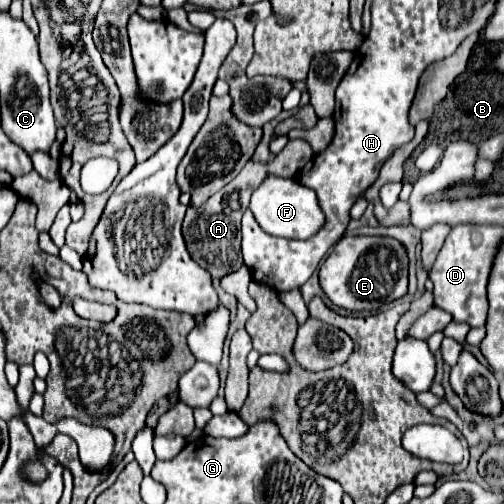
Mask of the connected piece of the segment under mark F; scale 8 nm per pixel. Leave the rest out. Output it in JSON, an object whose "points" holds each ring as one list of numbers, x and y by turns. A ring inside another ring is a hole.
{"points":[[269,176,251,196,251,212,255,214,259,226,273,236,281,236,281,238,311,238,311,234,315,234,323,222,323,210,319,208,317,196,311,188,299,184,293,178,275,178]]}

